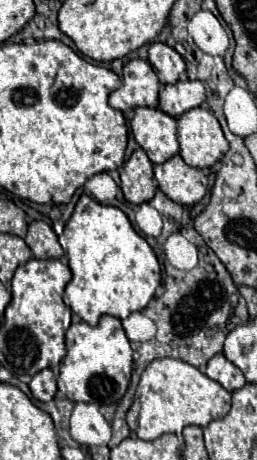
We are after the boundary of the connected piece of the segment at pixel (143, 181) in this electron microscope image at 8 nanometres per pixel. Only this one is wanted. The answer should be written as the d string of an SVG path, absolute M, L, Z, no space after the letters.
M138 148L130 160L124 164L122 168L122 192L124 192L124 198L130 202L130 204L144 204L144 202L150 202L154 198L154 192L156 192L156 186L154 186L154 172L152 172L154 164L150 162L148 154Z

